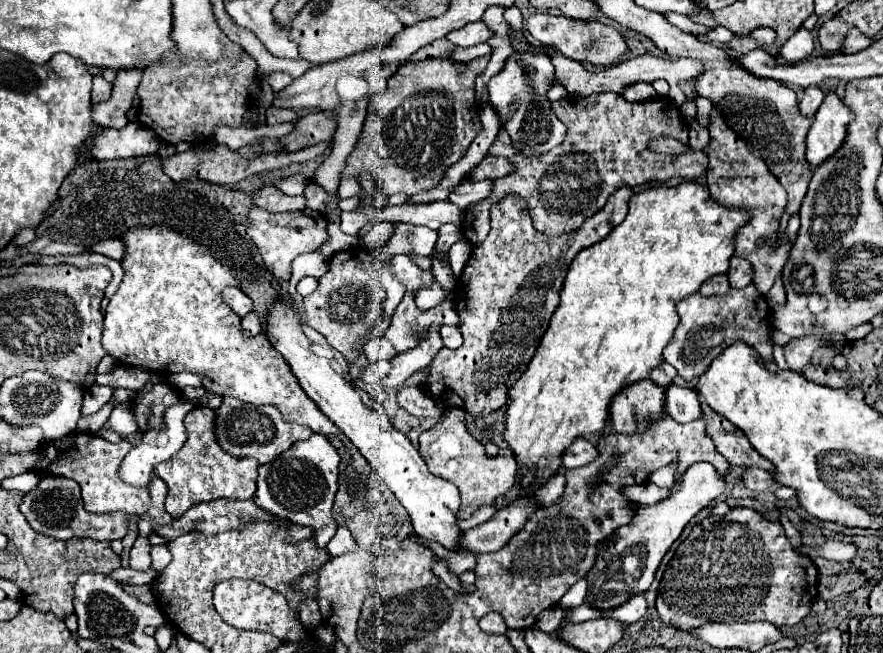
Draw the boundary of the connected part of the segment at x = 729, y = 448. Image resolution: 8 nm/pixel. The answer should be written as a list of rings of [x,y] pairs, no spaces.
[[[702,401],[700,405],[702,405],[704,421],[706,421],[706,433],[708,433],[708,437],[712,437],[716,451],[722,453],[728,463],[740,465],[740,467],[756,465],[760,469],[772,471],[770,463],[764,457],[760,457],[760,453],[756,453],[756,449],[752,449],[750,441],[744,437],[744,433],[740,429],[736,429],[728,419],[720,417],[714,409],[710,409],[708,403]]]

